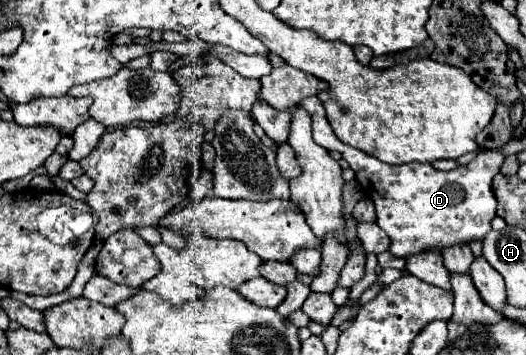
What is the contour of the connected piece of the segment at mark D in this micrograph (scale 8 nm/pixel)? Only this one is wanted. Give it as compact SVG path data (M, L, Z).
M307 97L299 105L305 107L313 119L315 143L329 151L339 151L355 171L355 179L363 195L373 199L377 209L377 225L389 235L389 253L393 257L407 259L431 249L445 251L453 245L469 245L471 241L483 241L491 231L491 219L495 217L497 207L491 181L505 159L499 151L481 151L469 165L453 171L437 171L431 163L387 165L373 155L339 141L331 131L323 105L317 97Z

